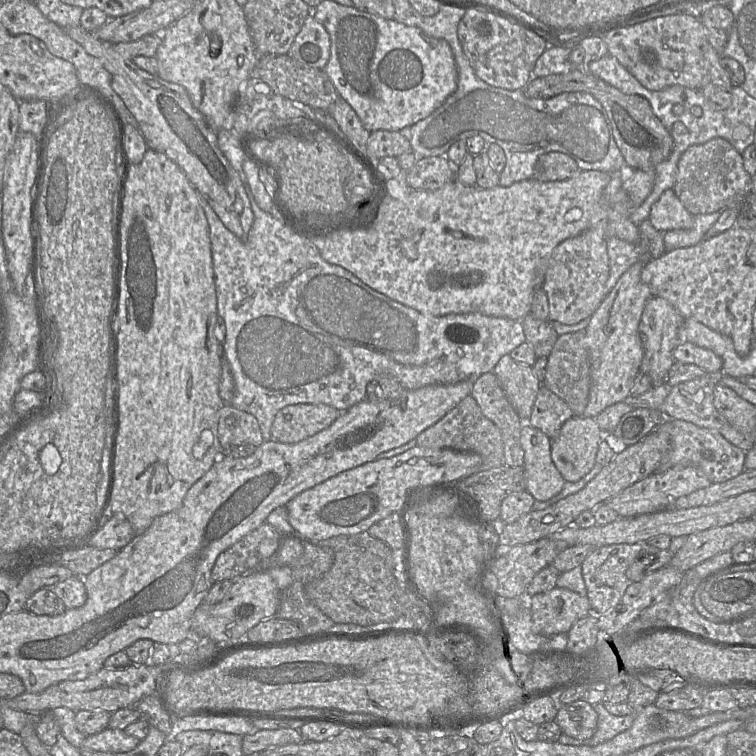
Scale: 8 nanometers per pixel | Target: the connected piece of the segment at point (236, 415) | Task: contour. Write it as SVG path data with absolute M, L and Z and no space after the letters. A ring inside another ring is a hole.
M224 405L218 411L218 438L222 448L249 443L256 447L263 442L257 419L250 413Z

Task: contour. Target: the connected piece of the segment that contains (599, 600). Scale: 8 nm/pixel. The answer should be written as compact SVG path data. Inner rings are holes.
M647 541L636 543L610 544L596 547L582 562L582 575L587 588L587 598L591 604L592 613L602 615L614 609L622 599L627 587L634 583L627 576L631 564L640 560L644 562L644 575L657 571L668 565L673 554L667 550L658 549Z

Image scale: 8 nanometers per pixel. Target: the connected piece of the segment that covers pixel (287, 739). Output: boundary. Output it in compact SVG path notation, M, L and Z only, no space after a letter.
M261 729L255 734L243 736L242 750L244 755L259 753L271 745L298 744L304 739L298 729Z

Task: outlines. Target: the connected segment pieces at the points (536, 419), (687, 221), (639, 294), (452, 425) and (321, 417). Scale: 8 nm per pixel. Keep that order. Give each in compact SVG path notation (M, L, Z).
M541 384L531 415L524 422L554 439L558 436L562 425L573 416L567 403Z
M672 188L665 190L652 205L648 221L661 232L687 230L694 225L694 215L684 207Z
M646 260L633 264L609 291L585 328L586 350L590 364L589 400L582 414L595 418L605 408L623 402L629 395L639 372L644 349L639 323L646 302L653 296L648 285L642 282L641 272Z
M470 394L440 420L422 431L415 440L419 447L477 453L482 458L482 470L504 465L504 444L501 431L482 413L476 400Z
M294 404L281 409L272 424L271 440L298 443L330 426L342 411L326 404Z

